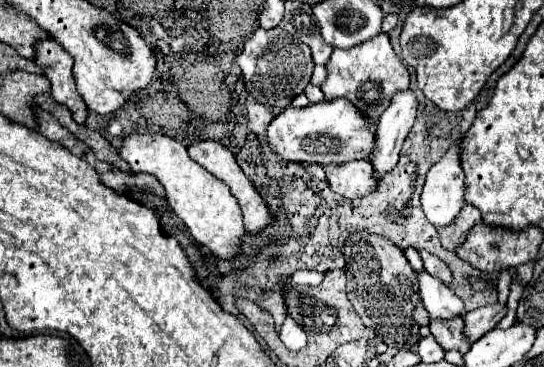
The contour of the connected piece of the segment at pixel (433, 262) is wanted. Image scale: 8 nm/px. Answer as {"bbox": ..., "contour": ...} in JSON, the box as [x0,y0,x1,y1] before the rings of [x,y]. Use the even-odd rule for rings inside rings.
{"bbox":[419,251,453,285],"contour":[[[419,251],[419,253],[421,253],[421,259],[423,259],[423,263],[425,263],[425,269],[427,269],[433,277],[441,279],[445,285],[451,285],[453,275],[451,275],[449,267],[447,267],[439,257],[435,257],[435,255],[427,255],[425,251]]]}

